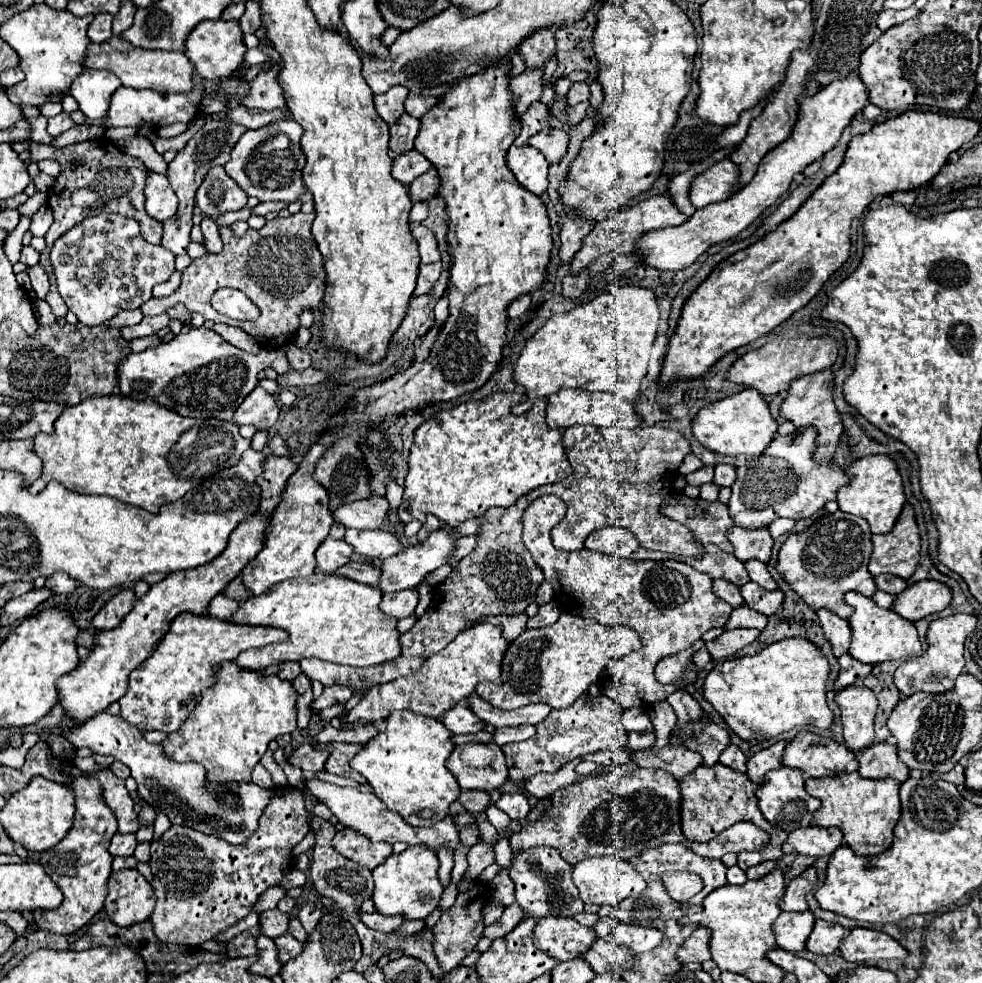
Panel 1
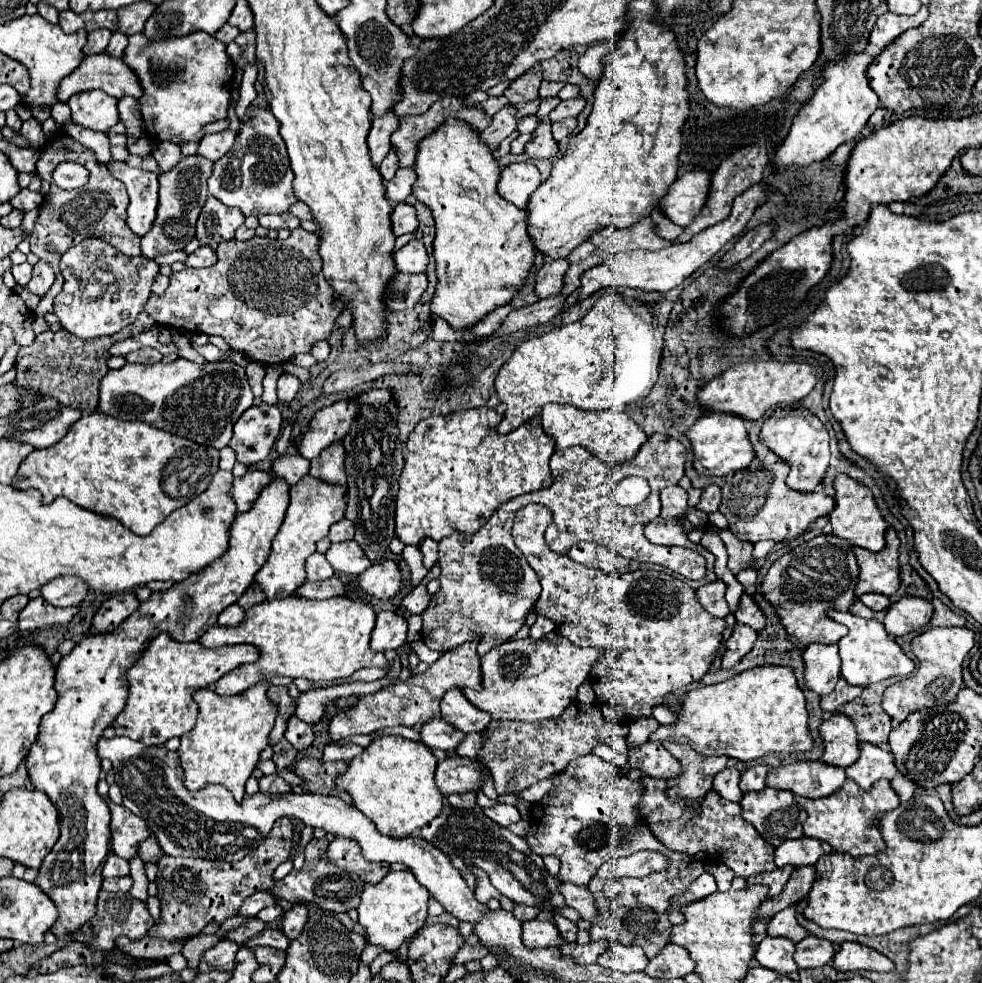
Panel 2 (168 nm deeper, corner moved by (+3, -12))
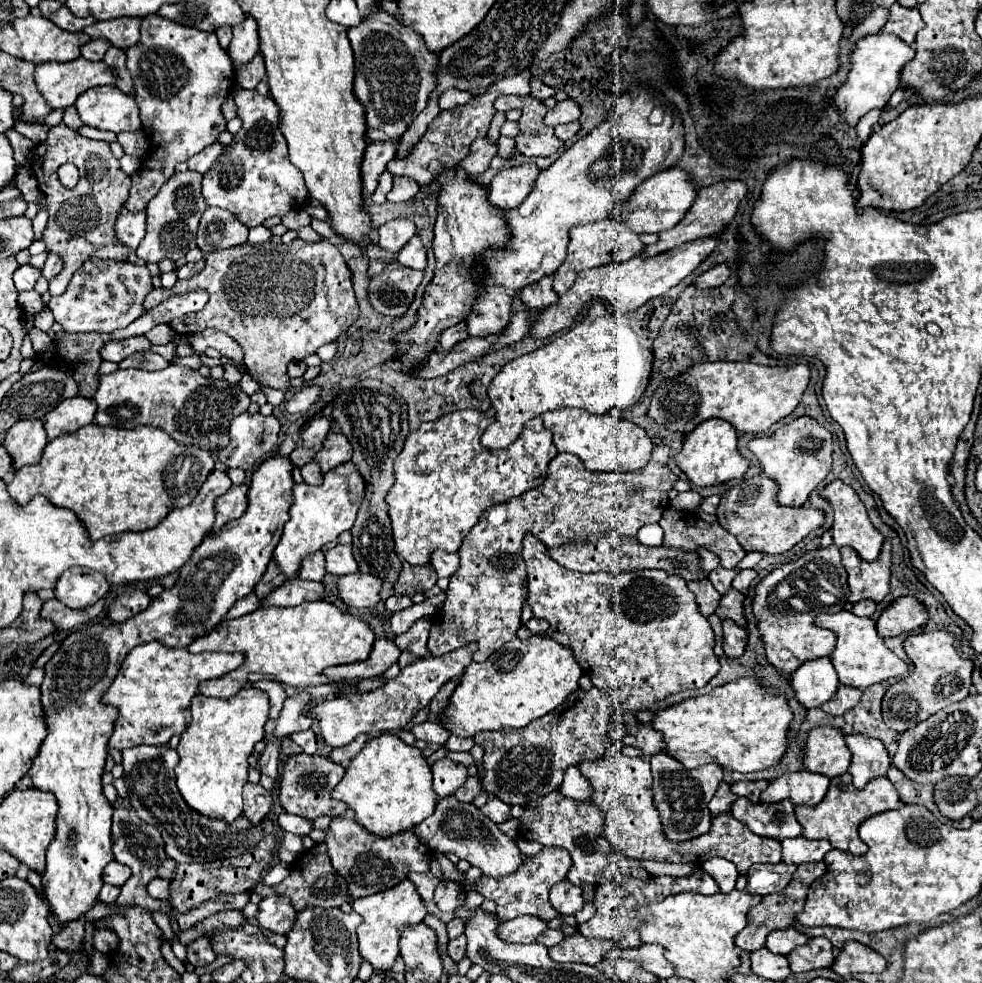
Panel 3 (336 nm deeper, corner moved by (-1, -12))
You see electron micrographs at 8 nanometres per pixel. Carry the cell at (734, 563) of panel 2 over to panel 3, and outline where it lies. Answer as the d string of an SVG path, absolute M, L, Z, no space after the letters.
M667 507L659 525L663 527L665 531L665 537L663 537L663 547L667 549L681 549L681 551L687 551L687 553L693 553L701 547L705 547L707 551L715 553L719 559L721 559L721 567L725 569L735 569L737 563L745 557L745 551L741 549L741 545L737 543L737 539L721 529L721 525L715 521L715 523L705 523L705 521L699 521L695 517L695 513L687 513L687 511L677 511L673 507Z

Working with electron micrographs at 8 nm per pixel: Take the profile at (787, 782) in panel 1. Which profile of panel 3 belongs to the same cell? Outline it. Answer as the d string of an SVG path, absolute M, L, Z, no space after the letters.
M739 797L729 811L737 821L745 823L749 831L761 837L783 841L787 837L801 835L801 825L795 819L795 807L789 801L781 801L773 805L765 805L765 803L753 805L751 801Z

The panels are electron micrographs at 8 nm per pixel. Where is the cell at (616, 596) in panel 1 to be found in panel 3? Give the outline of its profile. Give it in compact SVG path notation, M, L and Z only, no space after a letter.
M525 535L521 557L527 565L529 579L529 605L535 617L549 621L547 635L569 647L583 673L587 673L599 689L619 689L623 693L623 707L619 711L639 713L667 695L701 689L719 671L719 659L713 653L713 629L701 613L697 613L695 597L687 589L685 581L677 575L669 575L659 569L629 571L629 573L577 573L565 571L551 557L545 557L545 545L533 535Z

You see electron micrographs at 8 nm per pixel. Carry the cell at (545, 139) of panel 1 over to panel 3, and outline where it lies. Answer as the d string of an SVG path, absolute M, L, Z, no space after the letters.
M501 95L494 103L496 111L507 112L510 109L523 111L519 119L519 133L515 137L515 147L521 155L527 157L549 157L557 149L563 147L563 141L555 137L553 129L543 123L543 117L547 113L543 101L527 95L527 97L517 97L517 95Z

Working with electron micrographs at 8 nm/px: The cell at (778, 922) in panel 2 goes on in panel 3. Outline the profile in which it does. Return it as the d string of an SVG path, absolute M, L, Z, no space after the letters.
M777 929L767 937L767 949L777 955L789 955L795 947L807 943L807 935L799 933L797 929Z

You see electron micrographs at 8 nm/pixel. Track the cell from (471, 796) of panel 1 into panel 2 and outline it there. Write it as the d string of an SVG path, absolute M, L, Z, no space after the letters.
M463 793L463 795L451 795L447 801L459 809L473 809L477 805L477 795L475 793Z

